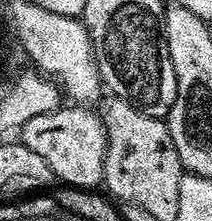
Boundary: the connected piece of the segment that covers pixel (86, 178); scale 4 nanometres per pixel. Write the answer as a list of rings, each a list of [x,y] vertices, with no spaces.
[[[60,105],[56,111],[37,113],[37,117],[29,117],[29,121],[25,121],[25,125],[19,128],[17,139],[18,142],[23,143],[29,149],[33,149],[33,153],[37,153],[39,156],[45,157],[45,161],[49,161],[49,169],[53,169],[55,178],[60,184],[95,189],[103,183],[105,153],[107,152],[105,125],[103,124],[102,118],[96,112],[94,115],[93,112],[86,111],[83,108],[86,106],[71,106],[75,107]]]

